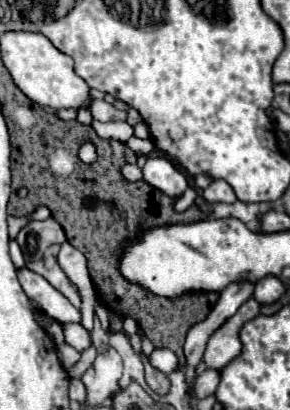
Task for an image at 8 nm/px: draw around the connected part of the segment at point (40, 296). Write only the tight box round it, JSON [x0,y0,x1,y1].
[17,267,81,323]

